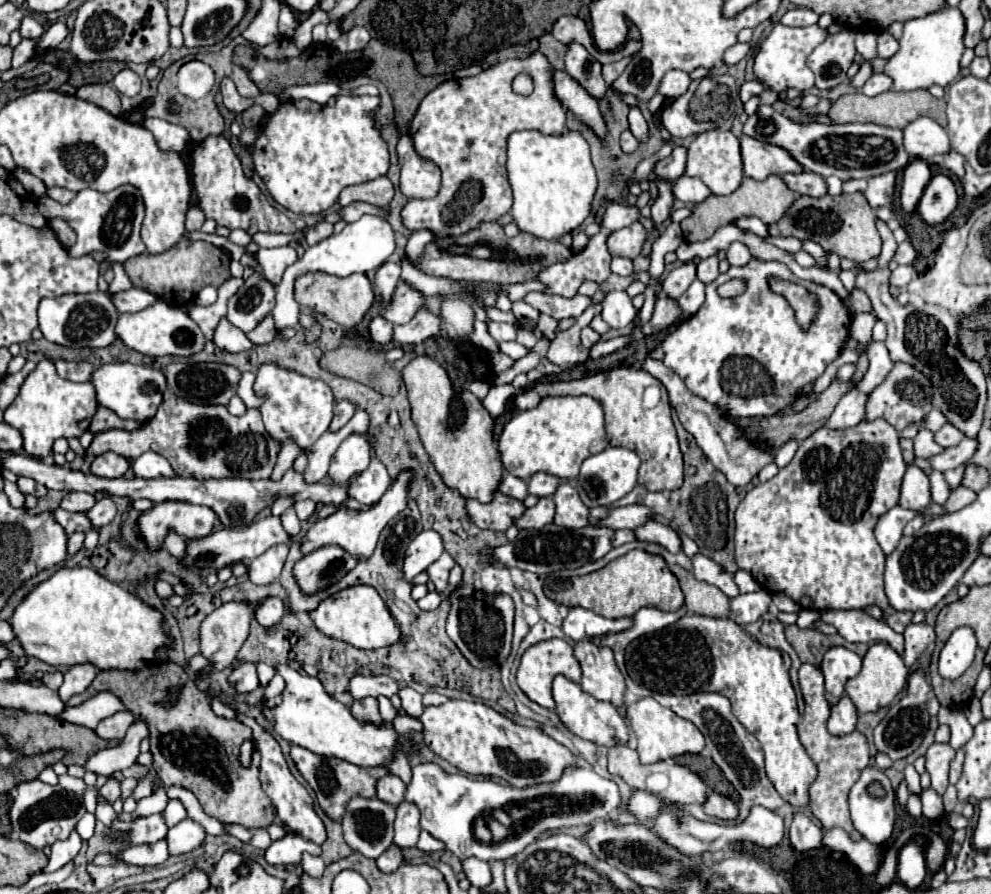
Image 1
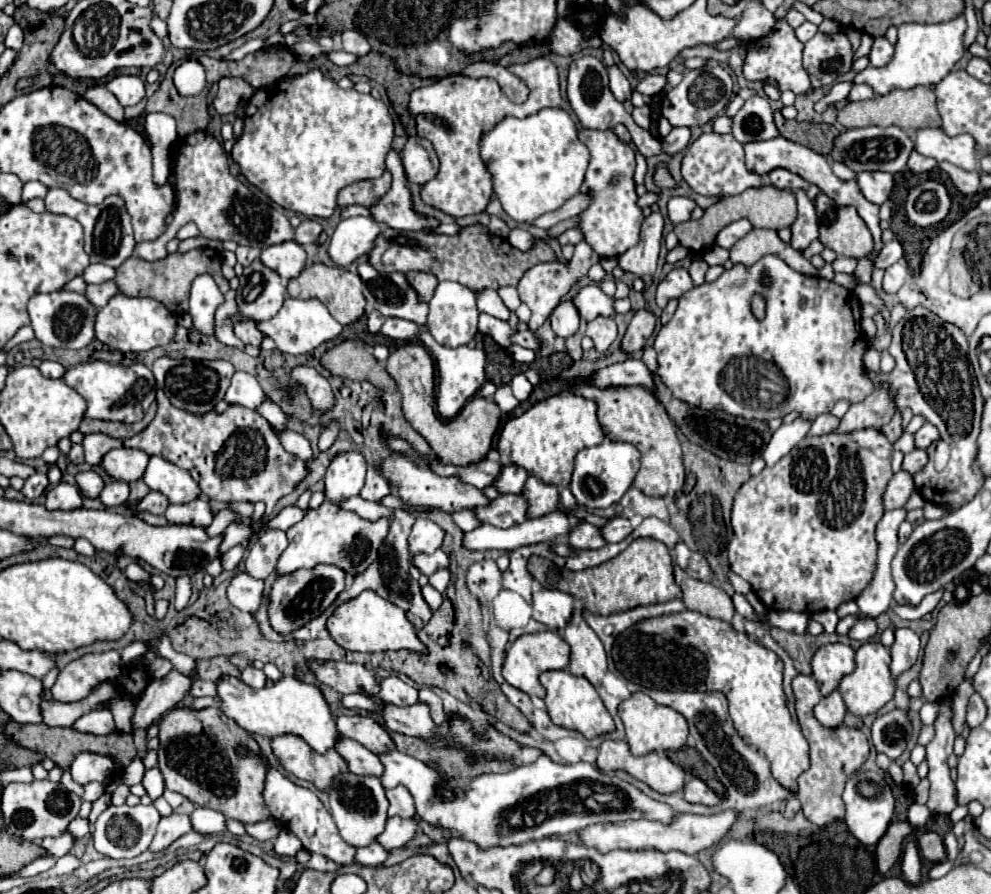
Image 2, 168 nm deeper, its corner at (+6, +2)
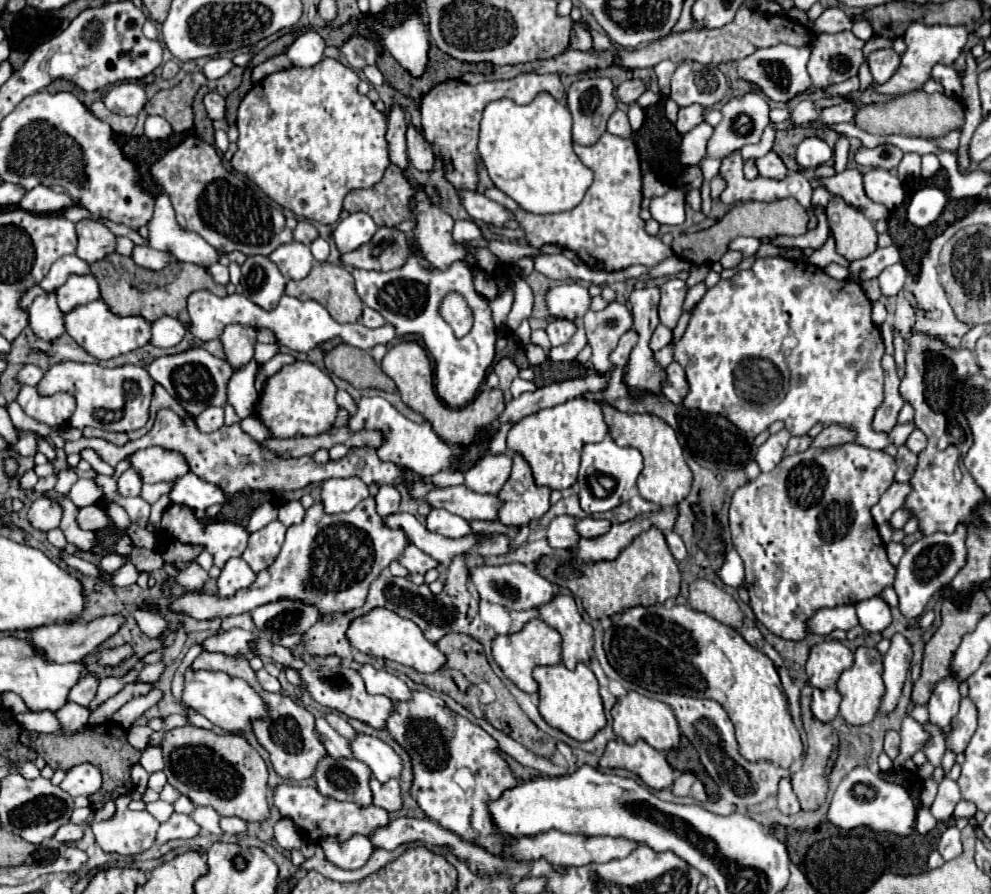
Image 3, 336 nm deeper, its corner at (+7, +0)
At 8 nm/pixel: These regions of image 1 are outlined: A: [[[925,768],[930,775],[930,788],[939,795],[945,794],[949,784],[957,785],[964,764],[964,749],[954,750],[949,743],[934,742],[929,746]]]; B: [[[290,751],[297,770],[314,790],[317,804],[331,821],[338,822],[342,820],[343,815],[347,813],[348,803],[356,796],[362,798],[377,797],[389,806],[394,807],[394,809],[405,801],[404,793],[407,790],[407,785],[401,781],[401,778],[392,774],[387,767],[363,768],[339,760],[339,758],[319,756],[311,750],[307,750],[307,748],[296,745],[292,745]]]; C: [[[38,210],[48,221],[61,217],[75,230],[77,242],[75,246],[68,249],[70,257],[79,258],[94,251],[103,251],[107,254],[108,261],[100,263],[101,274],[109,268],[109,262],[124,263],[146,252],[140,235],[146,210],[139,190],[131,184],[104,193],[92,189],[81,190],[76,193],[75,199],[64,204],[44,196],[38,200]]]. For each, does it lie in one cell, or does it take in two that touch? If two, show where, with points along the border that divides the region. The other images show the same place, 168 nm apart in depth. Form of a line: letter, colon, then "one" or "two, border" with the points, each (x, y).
A: two, border (956, 750), (954, 758), (949, 765), (948, 781), (950, 783)
B: two, border (391, 774), (384, 775), (376, 782), (376, 796)
C: one

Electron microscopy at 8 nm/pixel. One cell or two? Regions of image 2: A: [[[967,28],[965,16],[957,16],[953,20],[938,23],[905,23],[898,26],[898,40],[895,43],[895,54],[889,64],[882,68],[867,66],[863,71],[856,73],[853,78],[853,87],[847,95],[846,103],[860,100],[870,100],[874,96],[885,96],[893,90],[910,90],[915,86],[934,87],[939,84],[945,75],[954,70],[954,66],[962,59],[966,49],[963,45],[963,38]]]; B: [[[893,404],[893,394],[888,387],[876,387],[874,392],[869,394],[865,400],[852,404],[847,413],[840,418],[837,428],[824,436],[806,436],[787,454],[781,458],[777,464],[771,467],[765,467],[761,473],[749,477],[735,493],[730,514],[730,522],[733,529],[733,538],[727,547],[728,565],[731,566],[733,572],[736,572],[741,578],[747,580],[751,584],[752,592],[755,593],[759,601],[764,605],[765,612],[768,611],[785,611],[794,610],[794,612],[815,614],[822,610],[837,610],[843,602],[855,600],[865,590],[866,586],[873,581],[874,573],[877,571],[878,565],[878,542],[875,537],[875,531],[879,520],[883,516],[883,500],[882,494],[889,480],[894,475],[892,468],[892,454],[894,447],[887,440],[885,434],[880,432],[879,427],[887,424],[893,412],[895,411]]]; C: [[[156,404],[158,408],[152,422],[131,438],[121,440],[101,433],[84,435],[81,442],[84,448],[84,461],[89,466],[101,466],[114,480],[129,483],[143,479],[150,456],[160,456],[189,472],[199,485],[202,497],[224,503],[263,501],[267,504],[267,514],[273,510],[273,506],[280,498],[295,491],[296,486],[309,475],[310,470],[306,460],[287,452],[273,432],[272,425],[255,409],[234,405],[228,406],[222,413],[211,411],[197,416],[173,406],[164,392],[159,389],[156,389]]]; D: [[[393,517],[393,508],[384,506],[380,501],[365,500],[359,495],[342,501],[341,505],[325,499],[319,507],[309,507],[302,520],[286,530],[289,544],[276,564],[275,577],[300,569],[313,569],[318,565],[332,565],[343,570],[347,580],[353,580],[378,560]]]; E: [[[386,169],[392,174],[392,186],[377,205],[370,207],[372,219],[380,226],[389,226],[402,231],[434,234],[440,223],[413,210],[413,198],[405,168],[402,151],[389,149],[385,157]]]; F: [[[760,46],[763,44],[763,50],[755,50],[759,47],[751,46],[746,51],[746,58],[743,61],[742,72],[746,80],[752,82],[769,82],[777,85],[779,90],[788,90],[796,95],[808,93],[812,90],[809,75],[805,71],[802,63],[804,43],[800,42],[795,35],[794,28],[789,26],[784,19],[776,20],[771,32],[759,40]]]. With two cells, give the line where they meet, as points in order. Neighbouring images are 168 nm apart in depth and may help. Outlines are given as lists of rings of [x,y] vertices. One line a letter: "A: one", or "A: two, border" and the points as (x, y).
A: two, border (854, 84), (865, 83), (876, 95)
B: two, border (878, 429), (866, 427), (848, 432), (833, 431)
C: two, border (150, 455), (138, 448), (113, 448), (102, 458), (100, 465)
D: two, border (339, 505), (371, 521), (384, 516), (389, 519)
E: one
F: one

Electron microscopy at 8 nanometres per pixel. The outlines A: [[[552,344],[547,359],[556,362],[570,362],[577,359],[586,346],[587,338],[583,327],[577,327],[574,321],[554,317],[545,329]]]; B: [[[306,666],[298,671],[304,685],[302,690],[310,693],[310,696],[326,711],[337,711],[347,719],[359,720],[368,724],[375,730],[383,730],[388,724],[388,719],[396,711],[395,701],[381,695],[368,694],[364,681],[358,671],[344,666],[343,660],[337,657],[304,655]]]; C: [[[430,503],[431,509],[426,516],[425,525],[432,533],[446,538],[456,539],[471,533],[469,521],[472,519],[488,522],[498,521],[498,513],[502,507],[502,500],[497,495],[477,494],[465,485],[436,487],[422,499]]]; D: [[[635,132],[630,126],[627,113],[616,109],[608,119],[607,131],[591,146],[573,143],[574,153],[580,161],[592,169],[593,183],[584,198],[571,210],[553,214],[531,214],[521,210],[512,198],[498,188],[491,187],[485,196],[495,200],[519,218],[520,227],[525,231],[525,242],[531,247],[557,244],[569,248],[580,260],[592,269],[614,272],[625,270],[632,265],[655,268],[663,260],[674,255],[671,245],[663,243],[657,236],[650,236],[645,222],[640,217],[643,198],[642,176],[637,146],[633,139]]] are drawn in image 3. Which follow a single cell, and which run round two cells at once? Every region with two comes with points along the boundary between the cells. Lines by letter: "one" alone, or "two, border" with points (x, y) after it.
A: two, border (578, 328), (567, 342), (552, 346)
B: one
C: two, border (431, 509), (433, 507), (443, 508), (469, 520)
D: two, border (606, 131), (619, 137), (632, 139)

